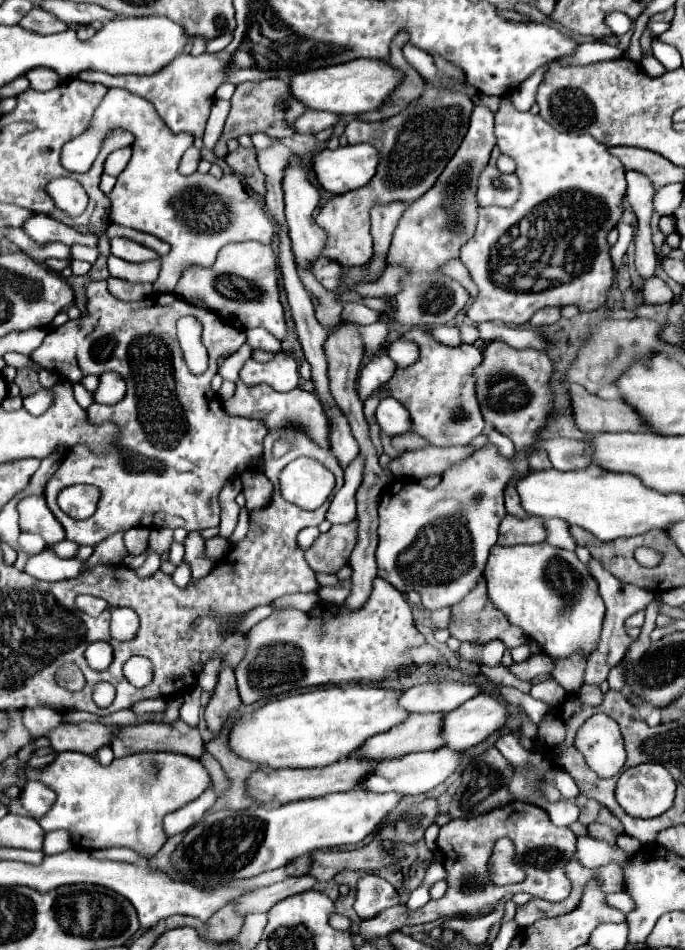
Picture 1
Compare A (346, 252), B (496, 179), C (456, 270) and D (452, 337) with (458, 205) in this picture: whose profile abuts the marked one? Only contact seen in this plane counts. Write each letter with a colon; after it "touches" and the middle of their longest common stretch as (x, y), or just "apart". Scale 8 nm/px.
A: touches (450, 159)
B: touches (477, 185)
C: touches (455, 279)
D: touches (443, 324)

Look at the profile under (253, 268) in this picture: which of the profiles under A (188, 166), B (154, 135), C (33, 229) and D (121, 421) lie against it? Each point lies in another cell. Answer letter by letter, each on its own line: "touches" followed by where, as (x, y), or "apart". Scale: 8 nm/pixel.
A: apart
B: touches (216, 257)
C: apart
D: touches (224, 321)

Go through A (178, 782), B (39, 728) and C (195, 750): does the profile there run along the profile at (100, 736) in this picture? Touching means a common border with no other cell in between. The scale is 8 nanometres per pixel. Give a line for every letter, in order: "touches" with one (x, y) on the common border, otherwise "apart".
A: touches (75, 751)
B: touches (53, 728)
C: touches (112, 735)

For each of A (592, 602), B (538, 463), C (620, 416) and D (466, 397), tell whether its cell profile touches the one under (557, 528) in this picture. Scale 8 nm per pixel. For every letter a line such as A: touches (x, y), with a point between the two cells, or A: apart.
A: touches (558, 547)
B: apart
C: apart
D: apart

